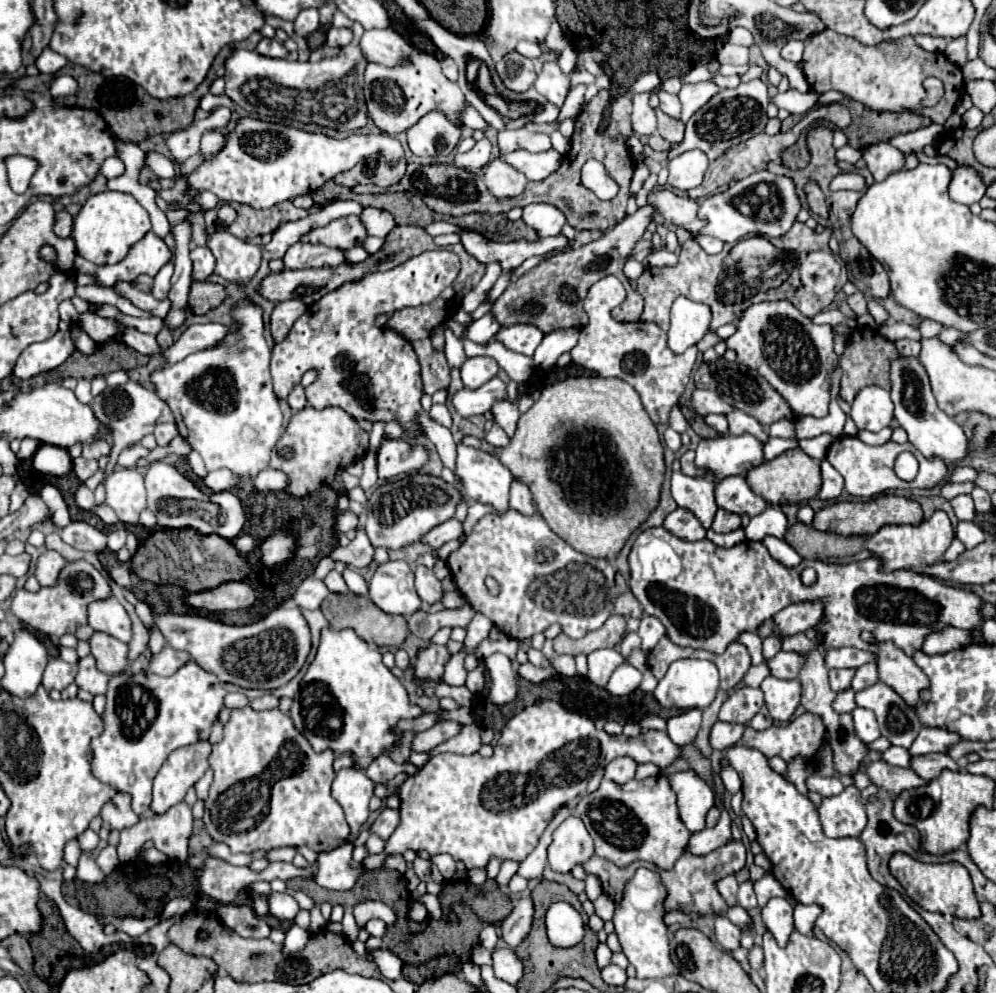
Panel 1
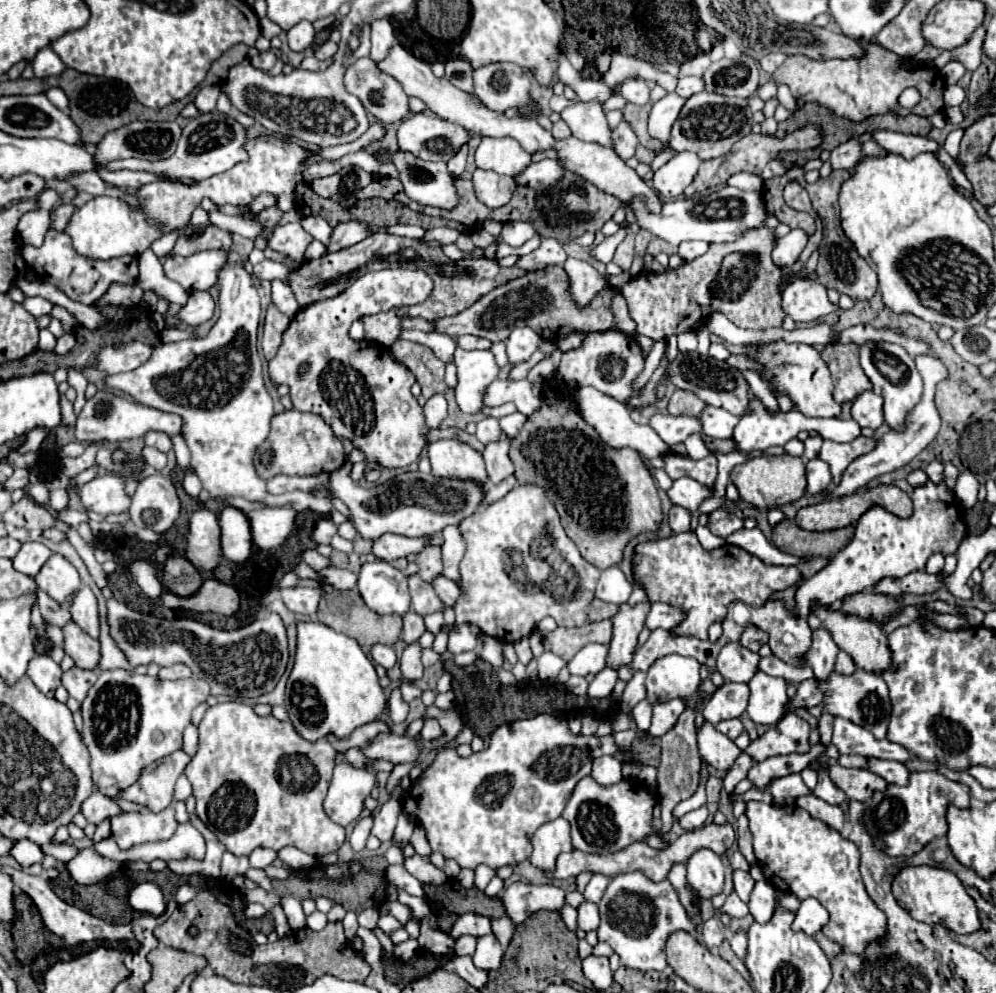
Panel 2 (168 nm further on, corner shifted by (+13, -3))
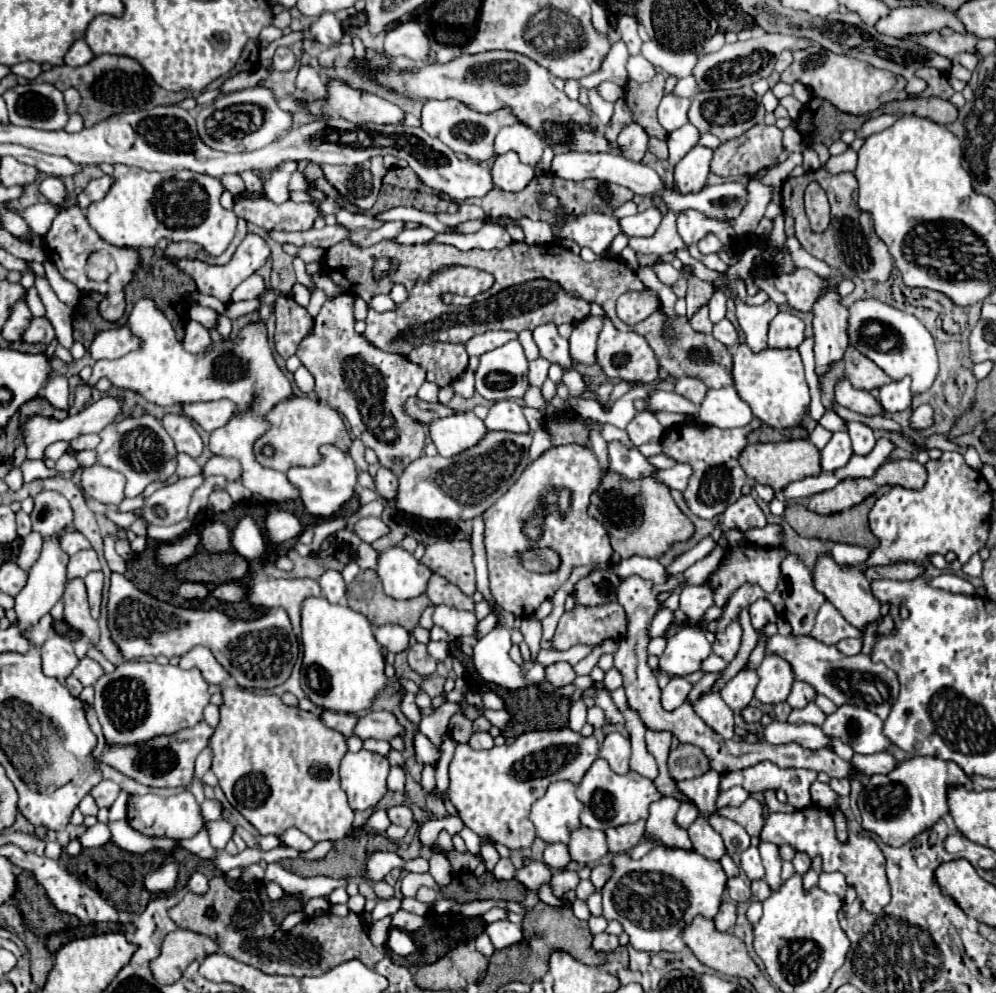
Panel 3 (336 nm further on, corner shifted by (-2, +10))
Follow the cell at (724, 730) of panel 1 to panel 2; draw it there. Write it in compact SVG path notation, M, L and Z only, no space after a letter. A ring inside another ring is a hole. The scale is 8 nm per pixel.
M729 719L729 721L717 723L717 729L725 733L729 739L737 739L743 733L743 723L739 719Z

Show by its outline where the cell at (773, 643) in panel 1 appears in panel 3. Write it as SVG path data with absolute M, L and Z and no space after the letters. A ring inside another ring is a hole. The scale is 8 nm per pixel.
M760 598L750 606L750 618L752 618L752 626L756 632L760 632L764 626L778 620L776 610L772 608L772 604L766 598Z

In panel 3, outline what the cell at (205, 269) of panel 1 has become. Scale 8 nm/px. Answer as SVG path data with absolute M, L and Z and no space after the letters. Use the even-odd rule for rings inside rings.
M248 234L248 236L240 242L240 246L236 248L236 252L234 252L234 256L230 258L230 262L224 264L224 266L212 266L212 264L206 264L206 262L202 262L202 260L198 260L198 258L174 258L174 264L176 264L182 272L186 272L188 276L192 276L192 280L196 282L196 288L198 288L200 292L212 294L212 296L216 296L216 298L228 302L228 294L234 290L234 286L238 286L242 280L246 280L248 276L252 276L252 274L266 262L268 256L270 256L270 248L268 248L268 244L264 242L264 238L258 236L258 234Z

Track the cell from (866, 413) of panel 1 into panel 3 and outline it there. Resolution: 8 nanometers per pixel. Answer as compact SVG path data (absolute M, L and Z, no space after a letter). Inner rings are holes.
M904 378L900 382L890 382L878 390L878 402L886 412L900 412L910 408L912 394L910 394L910 378Z

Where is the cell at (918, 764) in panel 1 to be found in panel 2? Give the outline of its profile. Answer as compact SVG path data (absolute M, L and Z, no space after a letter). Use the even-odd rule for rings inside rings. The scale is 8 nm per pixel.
M869 759L867 771L873 771L875 775L883 777L887 783L905 785L909 779L909 769L899 761L883 761L883 759Z

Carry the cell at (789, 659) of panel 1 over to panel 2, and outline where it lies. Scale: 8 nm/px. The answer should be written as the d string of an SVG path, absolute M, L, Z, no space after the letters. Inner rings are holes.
M727 643L717 657L717 671L725 681L747 683L757 671L759 655L753 651L745 651L741 643Z

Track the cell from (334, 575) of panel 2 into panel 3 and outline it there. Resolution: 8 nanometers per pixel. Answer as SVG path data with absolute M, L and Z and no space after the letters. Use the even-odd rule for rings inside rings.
M362 544L358 550L356 550L356 562L362 570L368 570L368 568L376 568L376 560L378 560L378 552L370 546L370 544Z

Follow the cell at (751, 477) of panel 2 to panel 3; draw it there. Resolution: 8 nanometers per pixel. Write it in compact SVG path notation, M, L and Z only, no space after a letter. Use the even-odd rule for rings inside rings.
M784 440L774 444L748 444L740 454L740 466L748 474L748 478L754 478L758 484L770 486L774 492L782 490L784 486L806 478L816 476L822 472L820 468L820 450L810 440Z

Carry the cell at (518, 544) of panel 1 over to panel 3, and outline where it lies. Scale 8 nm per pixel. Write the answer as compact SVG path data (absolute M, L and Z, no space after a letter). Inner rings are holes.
M554 446L538 460L530 462L518 482L482 514L490 592L502 610L516 618L528 618L544 600L560 590L574 566L594 564L596 570L610 568L614 552L608 534L604 526L586 512L590 494L598 484L600 464L590 448ZM530 548L552 548L560 556L560 566L550 574L534 574L526 570L520 556Z

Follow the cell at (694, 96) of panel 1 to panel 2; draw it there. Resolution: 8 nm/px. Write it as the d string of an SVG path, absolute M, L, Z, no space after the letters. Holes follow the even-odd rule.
M669 93L663 99L653 103L653 109L649 113L649 135L653 139L659 139L663 145L669 141L669 133L671 133L671 125L675 123L681 107L683 107L685 99L679 97L677 93Z

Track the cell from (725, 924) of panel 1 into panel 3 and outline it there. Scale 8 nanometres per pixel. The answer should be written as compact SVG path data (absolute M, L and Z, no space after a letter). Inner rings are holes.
M722 904L720 912L714 918L714 924L720 932L730 932L736 924L736 904Z

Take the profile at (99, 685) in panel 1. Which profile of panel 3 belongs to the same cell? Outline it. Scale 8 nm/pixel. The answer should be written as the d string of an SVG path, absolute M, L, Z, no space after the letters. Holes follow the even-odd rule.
M82 658L82 660L78 662L78 666L74 668L72 674L74 674L84 686L94 686L96 680L104 674L104 670L102 670L102 666L100 666L96 660L92 660L92 658Z

